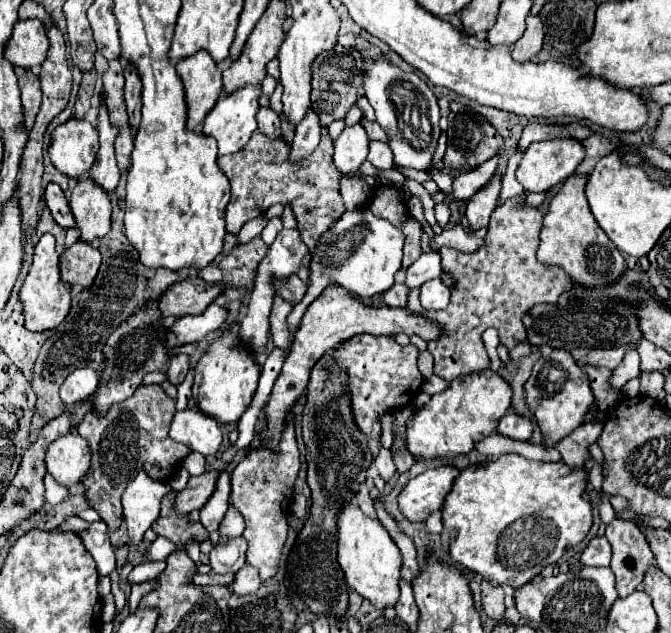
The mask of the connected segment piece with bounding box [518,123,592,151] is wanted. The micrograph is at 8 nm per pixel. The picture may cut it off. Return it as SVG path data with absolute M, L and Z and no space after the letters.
M532 123L528 127L524 127L524 133L518 141L518 149L526 151L530 143L534 141L548 141L548 139L586 139L588 135L592 135L590 129L582 127L582 125L546 125L546 123Z

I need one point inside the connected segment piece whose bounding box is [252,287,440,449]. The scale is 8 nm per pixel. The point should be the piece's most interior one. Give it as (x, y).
(336, 316)

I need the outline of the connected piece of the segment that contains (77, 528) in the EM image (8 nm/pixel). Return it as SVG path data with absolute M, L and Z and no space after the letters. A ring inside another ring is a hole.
M68 517L58 529L60 529L60 531L74 531L74 533L80 533L80 531L84 531L88 525L90 525L90 523L82 521L80 517Z

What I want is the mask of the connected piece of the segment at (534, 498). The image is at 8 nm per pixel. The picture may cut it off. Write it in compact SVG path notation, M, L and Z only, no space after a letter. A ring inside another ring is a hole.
M502 455L496 461L488 461L488 465L474 465L468 467L464 471L460 471L460 475L456 477L452 491L446 495L444 507L442 507L442 521L444 527L450 531L450 555L454 563L460 563L462 567L488 577L490 581L494 581L496 585L524 585L528 581L532 581L536 575L540 575L540 571L544 569L544 565L554 565L570 547L578 545L590 531L592 527L592 505L590 501L584 497L586 495L586 487L588 487L588 469L580 469L580 467L568 467L566 463L558 461L558 463L542 463L542 461L528 461L522 455Z

